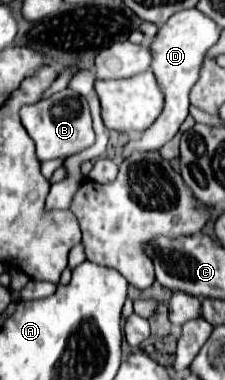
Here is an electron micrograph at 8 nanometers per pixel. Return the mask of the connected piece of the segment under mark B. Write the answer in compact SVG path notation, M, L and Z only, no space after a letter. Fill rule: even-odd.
M72 89L58 91L58 93L50 95L48 99L42 99L34 105L22 107L20 119L22 119L22 125L26 127L28 135L36 143L38 161L74 155L74 153L86 149L86 147L90 147L96 139L94 129L92 129L92 115L90 115L88 97L82 97ZM68 99L70 99L70 109L68 109Z

